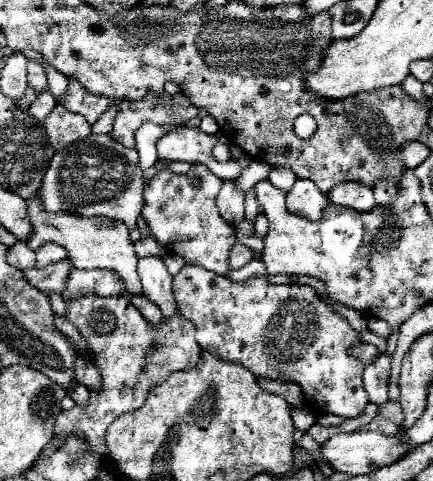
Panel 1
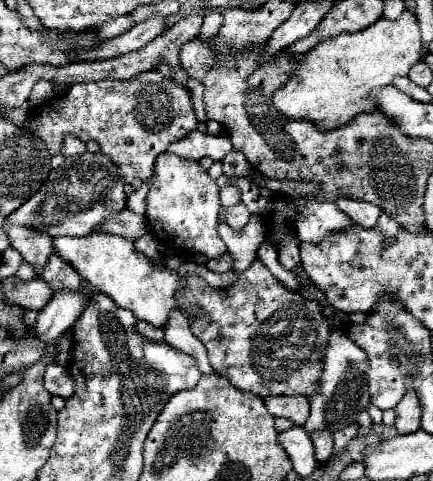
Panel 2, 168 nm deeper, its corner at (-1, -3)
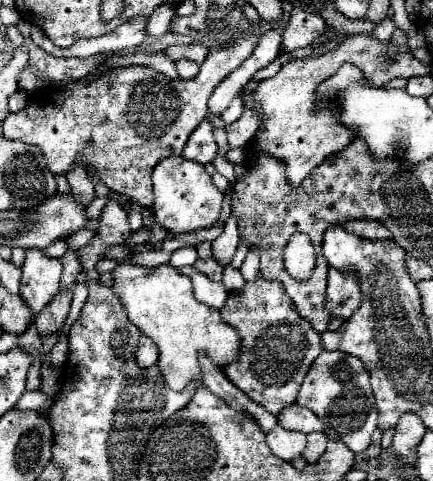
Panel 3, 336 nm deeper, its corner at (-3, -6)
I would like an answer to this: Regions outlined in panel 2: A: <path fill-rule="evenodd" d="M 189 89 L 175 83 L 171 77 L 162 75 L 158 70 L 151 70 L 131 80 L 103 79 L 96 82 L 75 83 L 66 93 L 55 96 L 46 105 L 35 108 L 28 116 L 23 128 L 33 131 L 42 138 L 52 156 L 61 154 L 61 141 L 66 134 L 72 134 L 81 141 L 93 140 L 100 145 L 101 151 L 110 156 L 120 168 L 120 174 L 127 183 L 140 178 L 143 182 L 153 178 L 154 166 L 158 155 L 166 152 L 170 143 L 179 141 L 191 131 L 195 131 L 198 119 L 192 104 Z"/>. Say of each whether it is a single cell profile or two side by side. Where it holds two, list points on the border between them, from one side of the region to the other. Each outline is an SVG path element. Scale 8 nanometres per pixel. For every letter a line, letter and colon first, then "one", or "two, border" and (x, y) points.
A: one

